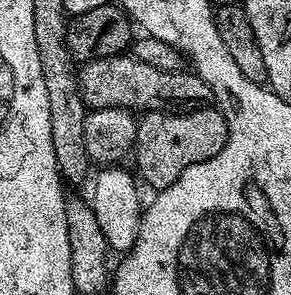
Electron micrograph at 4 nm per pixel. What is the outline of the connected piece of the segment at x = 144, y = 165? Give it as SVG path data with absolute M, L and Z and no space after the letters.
M213 106L194 108L192 110L162 110L146 112L137 121L137 142L135 157L137 156L136 171L141 171L140 179L160 190L171 186L187 170L187 166L207 162L207 158L215 158L219 150L227 142L227 122L224 111L213 109Z

